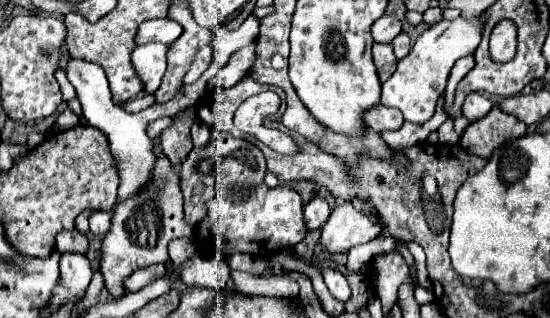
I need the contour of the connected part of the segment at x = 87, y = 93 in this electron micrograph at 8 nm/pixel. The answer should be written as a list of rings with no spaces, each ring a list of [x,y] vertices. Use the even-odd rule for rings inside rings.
[[[73,58],[69,60],[67,78],[77,90],[77,98],[83,106],[83,112],[85,112],[85,126],[99,128],[105,134],[109,148],[111,148],[111,154],[115,158],[115,166],[117,166],[117,172],[121,178],[117,204],[119,204],[119,200],[123,200],[123,196],[131,196],[131,192],[139,192],[139,188],[143,188],[143,184],[147,184],[147,176],[151,176],[151,164],[155,164],[155,140],[151,136],[147,136],[149,122],[161,118],[161,116],[175,116],[185,106],[195,106],[199,102],[199,98],[205,94],[208,80],[218,70],[219,66],[212,62],[195,84],[183,86],[179,90],[179,94],[175,98],[171,98],[169,102],[153,104],[147,110],[133,114],[113,102],[113,96],[109,92],[109,84],[107,84],[107,76],[101,66],[93,64],[93,62],[85,62],[85,60],[73,60]],[[181,102],[183,102],[183,106],[181,106]]]

